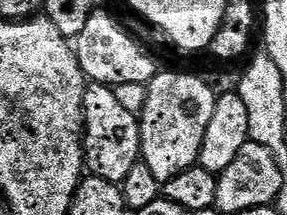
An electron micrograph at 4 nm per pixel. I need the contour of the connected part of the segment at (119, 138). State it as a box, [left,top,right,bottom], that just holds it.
[83,84,141,183]

